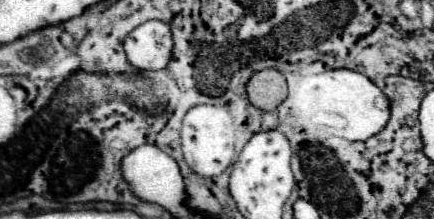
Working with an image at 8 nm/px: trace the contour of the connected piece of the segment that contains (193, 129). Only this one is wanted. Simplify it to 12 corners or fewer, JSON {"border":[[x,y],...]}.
{"border":[[196,105],[182,121],[182,151],[202,177],[234,157],[232,117]]}

